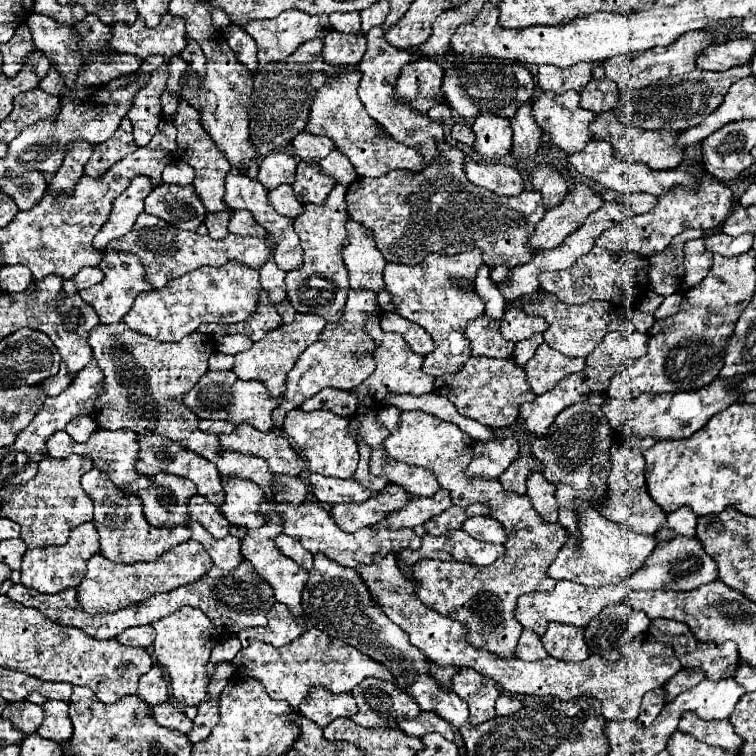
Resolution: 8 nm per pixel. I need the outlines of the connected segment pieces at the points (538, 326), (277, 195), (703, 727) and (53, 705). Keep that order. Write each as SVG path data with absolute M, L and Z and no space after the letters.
M508 307L504 313L504 319L500 323L502 337L512 343L528 339L534 333L542 333L546 329L548 329L548 323L542 317L526 315L520 307Z
M292 185L276 187L274 191L268 193L268 197L270 197L270 203L276 207L276 211L280 215L286 215L286 217L294 219L298 213L302 213L302 203L298 203L298 199L292 191Z
M686 711L682 715L682 719L678 723L678 731L692 735L706 745L722 747L724 751L738 751L742 745L742 739L736 735L736 731L728 719L706 721L706 719L700 719L698 715L694 715L694 711Z
M46 701L44 711L46 711L46 717L38 729L38 735L44 739L52 739L56 743L70 739L72 723L68 717L68 703L66 701Z

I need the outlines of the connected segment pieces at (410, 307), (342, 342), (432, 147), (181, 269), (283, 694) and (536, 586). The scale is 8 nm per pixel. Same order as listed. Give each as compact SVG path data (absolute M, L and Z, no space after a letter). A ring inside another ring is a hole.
M478 247L458 255L430 253L422 263L416 265L386 265L384 283L386 291L392 295L396 313L422 325L434 341L434 351L430 351L430 355L424 355L422 363L422 371L426 375L438 377L448 371L458 371L470 357L470 347L464 337L464 329L470 319L476 319L484 313L484 301L474 291L474 279L480 267L482 251L478 251ZM460 281L466 281L468 285L462 287Z
M350 289L348 301L344 305L342 319L338 319L338 323L326 325L322 329L320 339L316 343L312 343L298 357L296 365L288 373L286 391L280 397L282 403L272 411L272 419L274 419L276 429L282 429L284 417L286 417L288 411L300 407L306 399L310 399L320 389L336 387L336 389L342 389L342 391L350 391L352 387L362 383L366 379L366 375L370 375L374 371L374 361L370 357L362 357L362 359L354 357L356 353L366 353L366 351L370 353L374 349L374 341L364 333L364 319L372 311L376 311L376 295L372 295L372 291L364 291L364 289L362 291Z
M374 27L368 31L366 35L368 47L366 53L360 61L360 71L362 71L362 81L358 87L358 95L368 111L370 117L374 117L384 131L390 133L390 137L398 143L404 143L408 147L416 147L418 155L422 155L424 159L424 167L428 167L430 163L446 163L446 159L442 157L442 153L438 151L438 143L444 143L444 129L440 123L428 119L428 115L420 115L416 111L412 111L408 105L394 101L394 85L396 79L400 75L400 69L410 61L410 55L402 49L392 47L386 39L384 39L384 31L382 27Z
M142 213L138 221L142 221L142 223L134 225L130 233L110 241L106 245L106 251L126 251L126 253L136 255L146 269L146 281L152 283L154 289L162 289L170 279L182 277L182 275L190 273L192 269L200 269L204 265L218 267L218 265L228 263L230 259L246 263L252 269L260 269L260 265L270 255L270 247L266 247L266 241L262 237L242 237L242 235L228 233L226 239L214 241L208 235L202 237L192 231L176 229L174 225L162 221L154 215L148 215L148 213Z
M316 627L304 631L302 637L284 647L270 647L270 643L252 641L246 649L240 649L236 653L236 657L232 659L232 667L242 675L252 675L254 679L258 679L272 699L284 699L292 707L300 705L300 701L308 695L310 685L322 685L338 695L350 693L354 685L368 677L396 683L394 675L382 663L370 659L368 655L362 655L356 647L350 647L340 639L328 637L326 631L320 631Z
M402 411L400 429L384 441L384 451L400 463L432 471L440 487L450 491L454 505L470 505L476 501L488 503L492 507L490 517L498 519L506 527L506 553L492 565L478 567L454 561L420 559L414 565L414 575L418 575L420 601L436 613L460 621L468 629L466 641L470 645L482 647L502 659L514 659L516 641L522 633L522 625L518 625L514 617L516 599L530 591L554 589L556 581L546 575L546 569L554 561L562 543L566 543L568 535L560 523L546 523L534 511L526 495L508 495L498 479L466 477L466 467L472 459L470 441L472 439L462 433L458 425L446 423L436 415L426 415L424 411Z

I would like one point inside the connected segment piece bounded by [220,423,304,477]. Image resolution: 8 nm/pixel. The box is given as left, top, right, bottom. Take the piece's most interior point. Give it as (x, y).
(281, 458)

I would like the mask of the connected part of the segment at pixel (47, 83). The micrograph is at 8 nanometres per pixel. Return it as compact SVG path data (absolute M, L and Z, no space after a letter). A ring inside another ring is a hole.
M52 65L52 67L50 67L50 71L46 73L46 77L44 77L44 79L40 79L38 87L40 87L42 91L50 93L50 95L56 95L56 97L62 97L62 93L66 93L66 91L68 91L68 85L64 83L64 79L62 79L60 71L56 69L56 65Z

